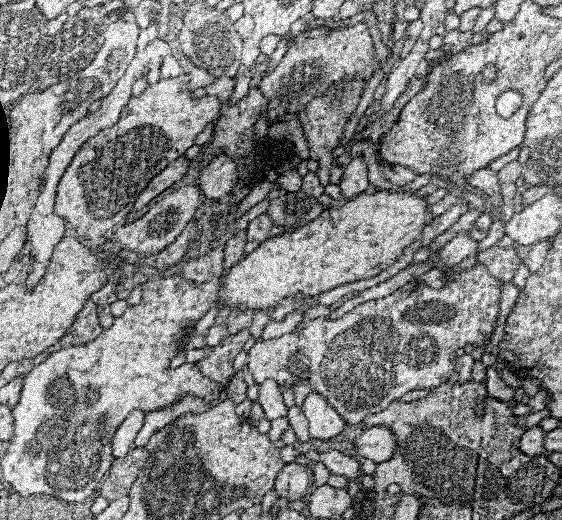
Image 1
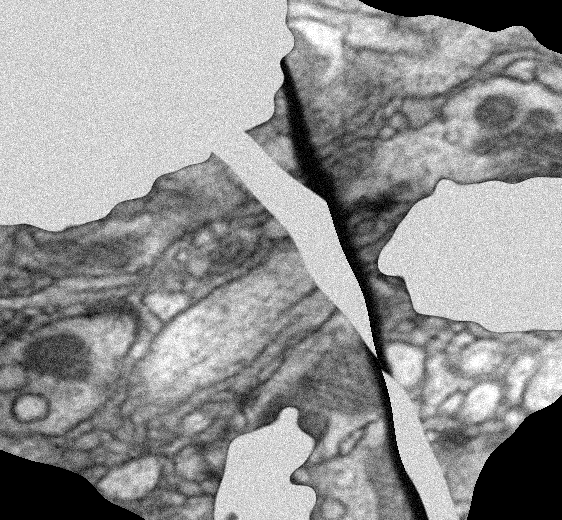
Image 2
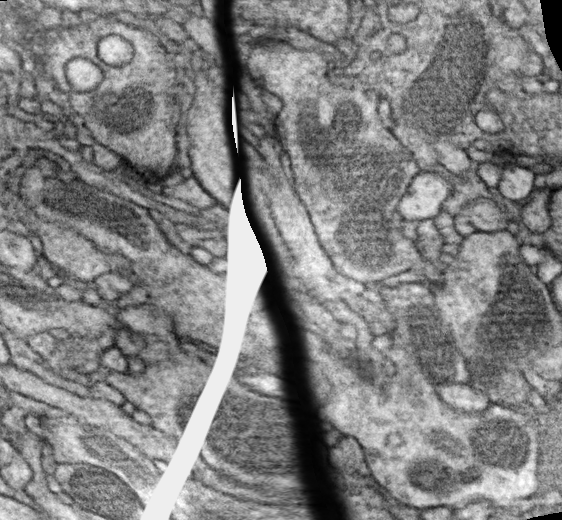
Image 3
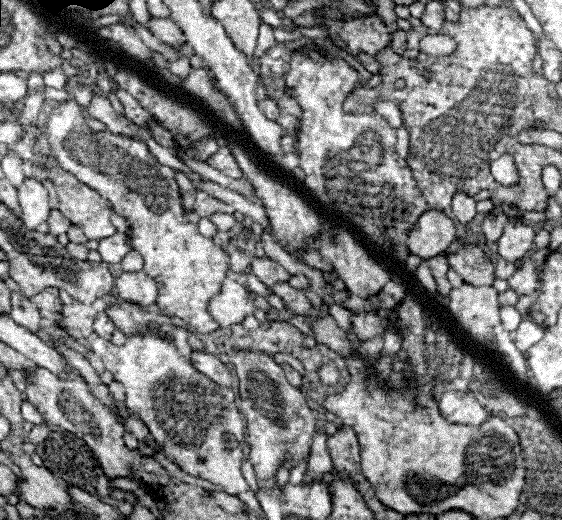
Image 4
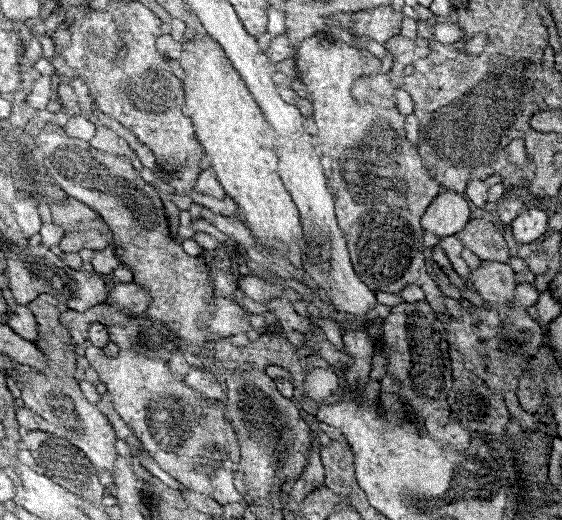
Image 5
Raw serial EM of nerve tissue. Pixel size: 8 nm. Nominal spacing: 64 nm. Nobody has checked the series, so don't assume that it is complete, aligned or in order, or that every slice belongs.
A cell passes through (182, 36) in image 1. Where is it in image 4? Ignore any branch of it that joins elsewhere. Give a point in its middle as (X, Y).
(77, 318)

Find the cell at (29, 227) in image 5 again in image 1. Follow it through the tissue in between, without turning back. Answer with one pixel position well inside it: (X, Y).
(326, 6)

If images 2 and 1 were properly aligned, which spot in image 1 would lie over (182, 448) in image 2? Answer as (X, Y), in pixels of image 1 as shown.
(486, 249)

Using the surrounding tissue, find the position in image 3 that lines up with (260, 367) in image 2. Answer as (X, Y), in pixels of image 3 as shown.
(279, 168)

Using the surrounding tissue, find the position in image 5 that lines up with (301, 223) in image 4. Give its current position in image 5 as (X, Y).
(286, 242)

